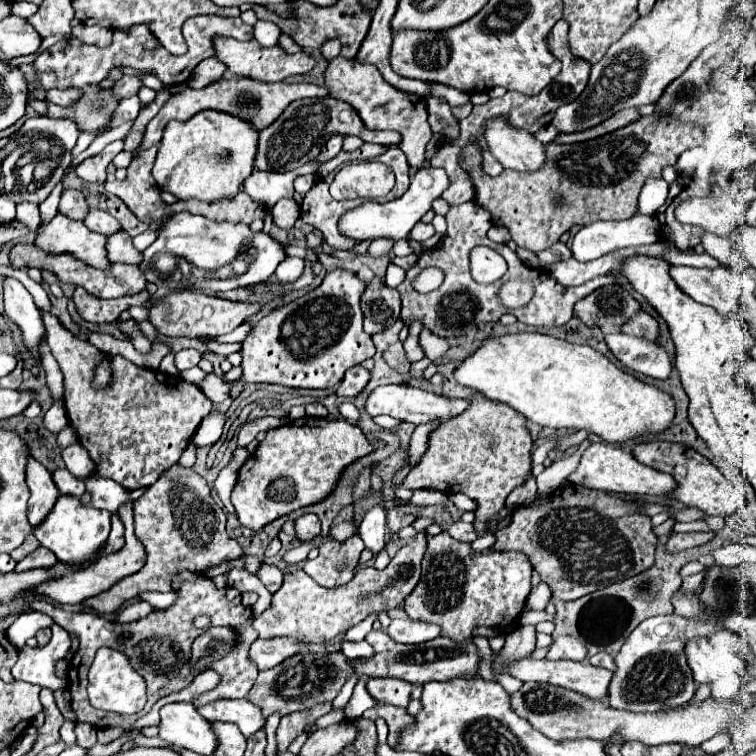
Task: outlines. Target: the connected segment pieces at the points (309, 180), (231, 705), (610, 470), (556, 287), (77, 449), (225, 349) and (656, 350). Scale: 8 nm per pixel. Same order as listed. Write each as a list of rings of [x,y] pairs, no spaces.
[[[308,174],[304,176],[299,176],[294,181],[294,189],[296,192],[299,192],[301,194],[307,193],[313,185],[316,183],[316,175]]]
[[[217,699],[197,707],[197,711],[209,721],[235,723],[245,737],[253,735],[265,723],[259,709],[247,699]]]
[[[591,443],[581,459],[577,469],[569,475],[569,481],[581,487],[589,487],[589,489],[601,489],[601,491],[611,491],[611,493],[627,493],[627,495],[657,495],[657,497],[665,497],[667,493],[671,493],[675,489],[675,481],[671,475],[659,473],[657,469],[651,469],[643,463],[639,463],[629,451],[621,449],[621,447],[613,447],[607,443]]]
[[[541,273],[537,279],[537,293],[519,309],[519,321],[535,327],[565,325],[573,317],[573,305],[601,285],[615,283],[615,277],[601,275],[579,287],[563,287],[551,275]]]
[[[69,445],[67,449],[63,449],[63,461],[65,467],[75,473],[77,477],[87,477],[95,471],[95,463],[91,461],[87,449],[83,449],[81,445]]]
[[[206,340],[203,341],[202,344],[205,345],[209,351],[223,354],[225,356],[228,356],[234,352],[239,352],[242,347],[241,343],[220,343],[214,340]]]
[[[625,333],[605,335],[605,343],[625,367],[641,375],[653,379],[667,379],[673,369],[669,355],[657,343],[649,343],[641,337],[631,337]]]

